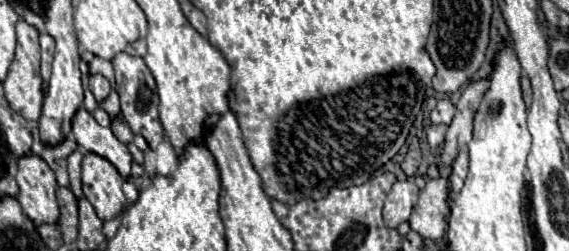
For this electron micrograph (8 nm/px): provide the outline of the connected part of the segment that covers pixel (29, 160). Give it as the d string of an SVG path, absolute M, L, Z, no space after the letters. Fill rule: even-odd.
M35 153L23 155L17 161L17 165L19 165L17 201L21 203L25 215L35 225L55 223L59 217L59 205L57 205L57 197L55 197L55 189L57 189L55 173Z

